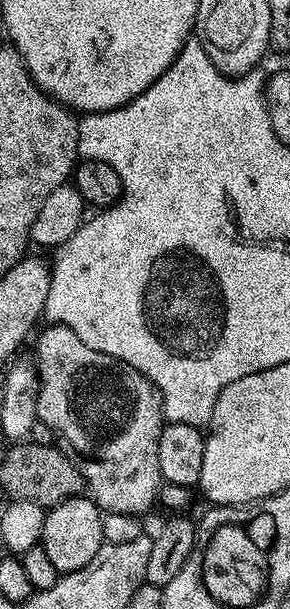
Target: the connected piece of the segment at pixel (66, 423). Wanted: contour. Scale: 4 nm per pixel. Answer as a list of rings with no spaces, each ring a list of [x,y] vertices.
[[[47,325],[44,328],[43,332],[41,332],[42,330],[38,332],[38,335],[40,334],[39,340],[35,343],[35,356],[33,356],[35,369],[39,372],[38,422],[49,425],[53,429],[59,450],[67,455],[71,464],[79,470],[90,498],[94,499],[100,511],[142,516],[143,511],[149,510],[153,505],[156,506],[161,486],[161,476],[157,465],[157,441],[165,426],[162,395],[159,394],[159,390],[155,388],[151,380],[145,378],[137,369],[133,369],[133,365],[129,365],[120,359],[114,359],[112,355],[97,353],[97,349],[89,349],[89,345],[85,345],[85,341],[81,341],[81,337],[77,337],[77,333],[73,333],[73,329],[58,325]]]

